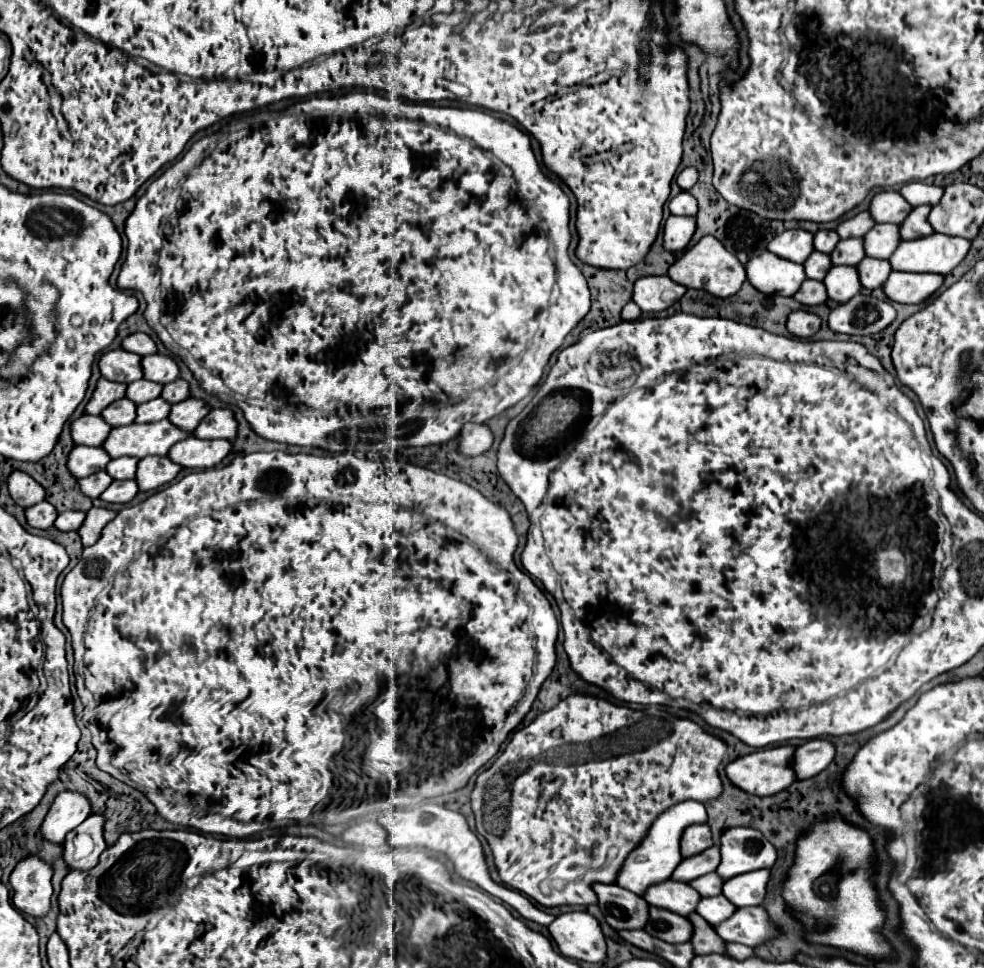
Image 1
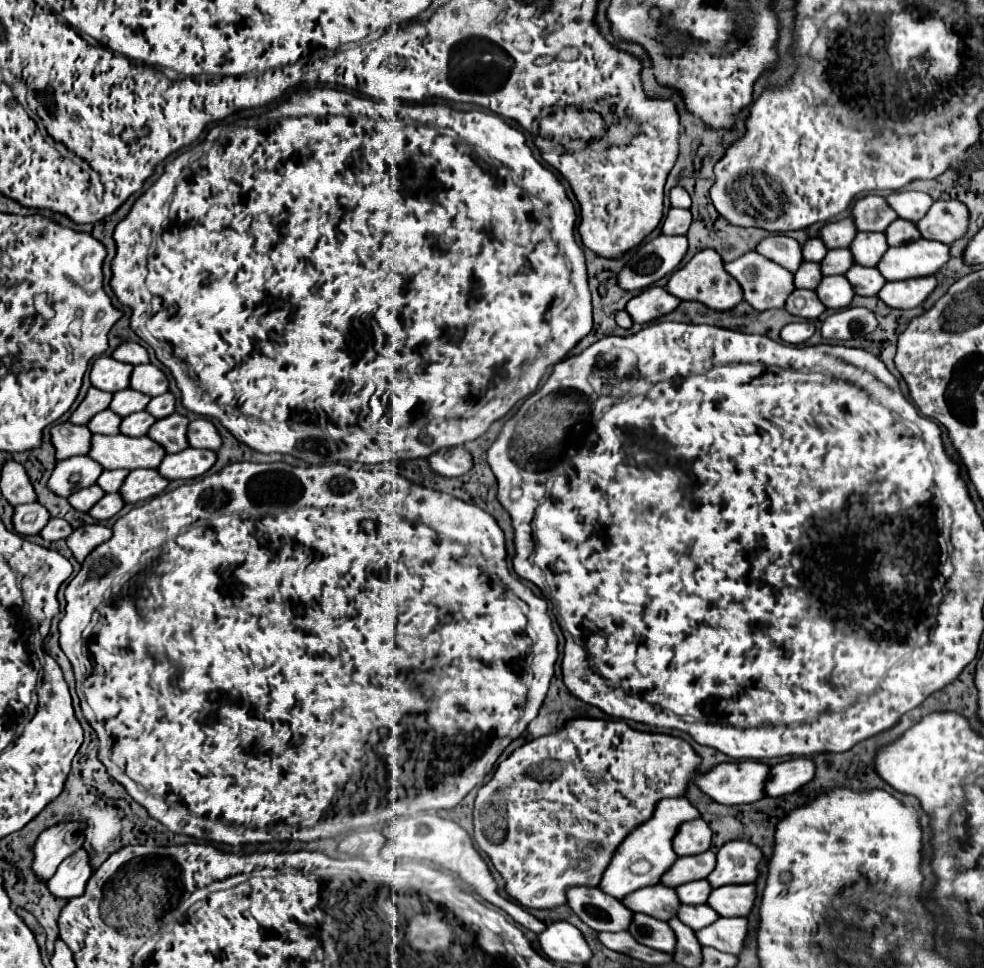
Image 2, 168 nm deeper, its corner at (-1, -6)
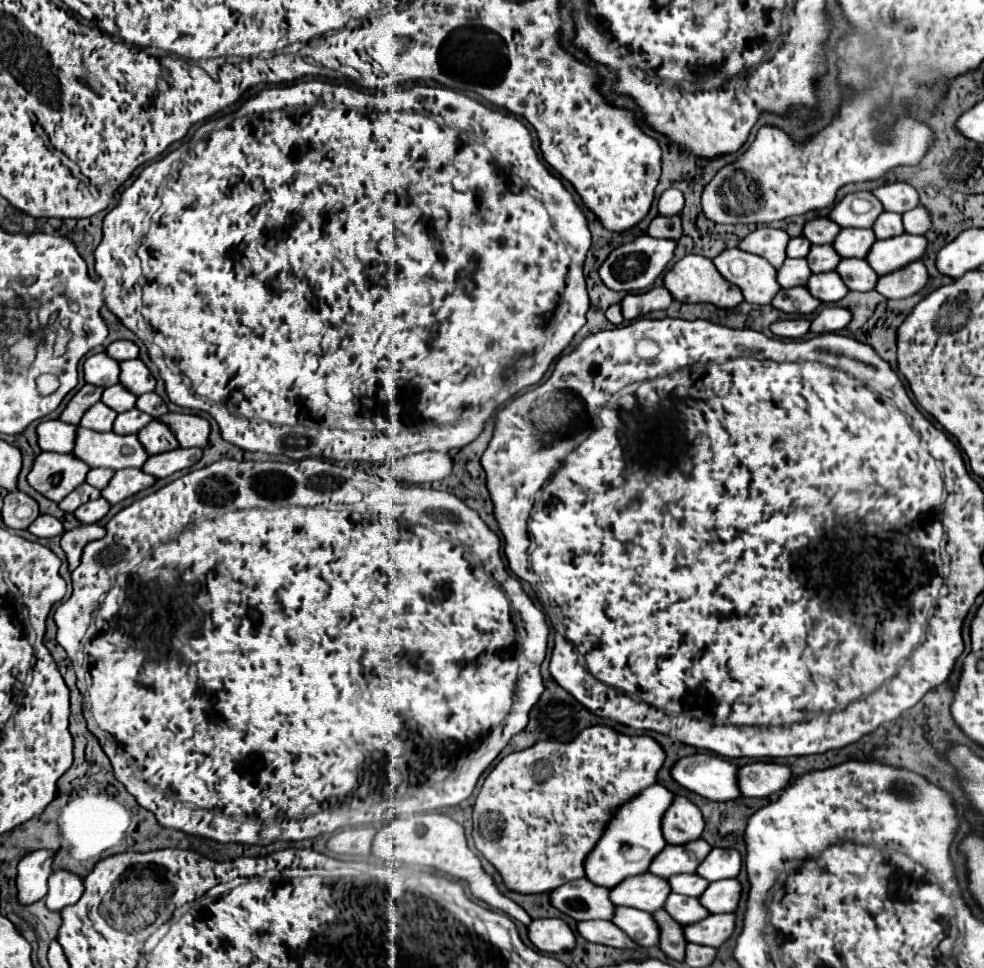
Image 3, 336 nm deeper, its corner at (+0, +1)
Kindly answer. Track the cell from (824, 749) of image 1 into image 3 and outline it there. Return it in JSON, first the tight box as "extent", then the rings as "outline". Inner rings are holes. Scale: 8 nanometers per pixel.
{"extent":[739,762,791,798],"outline":[[[753,762],[739,770],[739,790],[743,796],[765,798],[789,784],[791,768],[773,762]]]}

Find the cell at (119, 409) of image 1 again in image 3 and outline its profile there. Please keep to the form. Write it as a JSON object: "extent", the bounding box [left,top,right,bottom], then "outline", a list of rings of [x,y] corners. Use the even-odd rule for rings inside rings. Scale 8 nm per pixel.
{"extent":[79,402,115,432],"outline":[[[97,402],[93,404],[81,418],[79,426],[83,428],[89,428],[89,430],[95,430],[95,432],[109,432],[111,426],[113,426],[113,420],[115,420],[115,412],[111,408],[107,408],[103,402]]]}

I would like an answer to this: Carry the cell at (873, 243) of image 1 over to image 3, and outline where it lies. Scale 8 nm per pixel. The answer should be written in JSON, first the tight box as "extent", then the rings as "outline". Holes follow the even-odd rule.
{"extent":[833,228,875,258],"outline":[[[843,228],[833,246],[841,258],[865,258],[875,244],[875,232],[863,228]]]}

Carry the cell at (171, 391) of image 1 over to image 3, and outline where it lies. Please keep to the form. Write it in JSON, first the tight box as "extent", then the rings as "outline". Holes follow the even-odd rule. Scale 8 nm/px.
{"extent":[137,392,169,418],"outline":[[[147,392],[147,394],[139,396],[137,398],[137,408],[143,410],[143,412],[147,412],[151,418],[159,418],[159,416],[163,416],[163,414],[169,412],[167,406],[165,406],[165,402],[161,400],[161,396],[157,392]]]}

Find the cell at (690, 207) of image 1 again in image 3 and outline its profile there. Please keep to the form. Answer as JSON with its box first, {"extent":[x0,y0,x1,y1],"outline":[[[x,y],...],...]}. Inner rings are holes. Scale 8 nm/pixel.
{"extent":[647,214,681,240],"outline":[[[675,214],[675,216],[657,216],[649,224],[647,234],[655,236],[655,238],[673,238],[673,240],[677,240],[679,234],[681,234],[681,218],[679,218],[679,214]]]}

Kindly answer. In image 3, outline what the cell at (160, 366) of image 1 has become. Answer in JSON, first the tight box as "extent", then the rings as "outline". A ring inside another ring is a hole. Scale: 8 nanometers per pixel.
{"extent":[119,358,155,396],"outline":[[[141,358],[125,360],[125,362],[121,362],[119,366],[121,366],[119,380],[121,380],[121,384],[123,384],[127,390],[131,390],[131,392],[137,394],[137,396],[155,390],[155,378],[153,378],[151,370],[145,366],[145,362],[143,362]]]}

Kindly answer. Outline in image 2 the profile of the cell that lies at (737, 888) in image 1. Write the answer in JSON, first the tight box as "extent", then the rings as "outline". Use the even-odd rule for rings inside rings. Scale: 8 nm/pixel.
{"extent":[708,885,756,917],"outline":[[[724,885],[712,891],[712,897],[708,897],[708,905],[720,915],[720,917],[748,917],[756,897],[754,885]]]}

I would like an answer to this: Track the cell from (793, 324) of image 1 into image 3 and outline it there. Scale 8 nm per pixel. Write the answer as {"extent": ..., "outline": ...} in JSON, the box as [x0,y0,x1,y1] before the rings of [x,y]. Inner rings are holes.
{"extent":[771,318,809,338],"outline":[[[793,318],[793,320],[779,320],[771,326],[771,332],[781,338],[801,338],[809,332],[809,320],[807,318]]]}

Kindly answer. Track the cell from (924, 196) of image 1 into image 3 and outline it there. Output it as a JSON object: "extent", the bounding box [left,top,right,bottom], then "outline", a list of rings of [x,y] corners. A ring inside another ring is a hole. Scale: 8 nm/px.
{"extent":[873,182,921,214],"outline":[[[907,182],[885,184],[881,188],[875,188],[873,194],[881,200],[881,204],[885,206],[887,212],[905,214],[907,210],[913,210],[913,208],[917,208],[921,204],[919,202],[919,192]]]}

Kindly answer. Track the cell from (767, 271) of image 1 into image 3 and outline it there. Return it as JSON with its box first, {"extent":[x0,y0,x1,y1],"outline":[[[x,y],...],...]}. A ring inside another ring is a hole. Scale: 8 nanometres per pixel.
{"extent":[713,248,781,304],"outline":[[[731,248],[713,260],[715,268],[725,280],[739,286],[749,304],[771,304],[781,290],[777,270],[761,256]]]}

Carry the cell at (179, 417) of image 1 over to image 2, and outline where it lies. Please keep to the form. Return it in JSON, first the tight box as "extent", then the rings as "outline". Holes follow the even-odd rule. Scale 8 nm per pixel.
{"extent":[146,413,188,453],"outline":[[[172,413],[170,417],[158,419],[152,425],[152,429],[148,429],[146,435],[152,437],[152,441],[160,443],[166,453],[180,453],[188,447],[186,427],[188,427],[188,419],[184,415]]]}

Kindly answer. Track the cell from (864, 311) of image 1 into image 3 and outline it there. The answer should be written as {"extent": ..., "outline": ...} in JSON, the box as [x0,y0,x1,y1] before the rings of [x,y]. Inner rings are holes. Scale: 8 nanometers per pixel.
{"extent":[811,306,851,334],"outline":[[[825,306],[817,318],[811,322],[811,332],[823,334],[823,332],[837,332],[843,330],[851,322],[851,312],[847,308],[839,306]]]}

